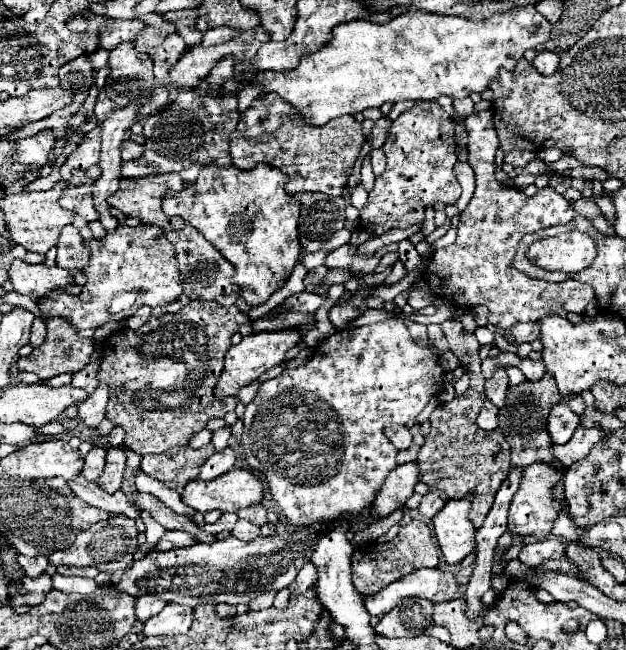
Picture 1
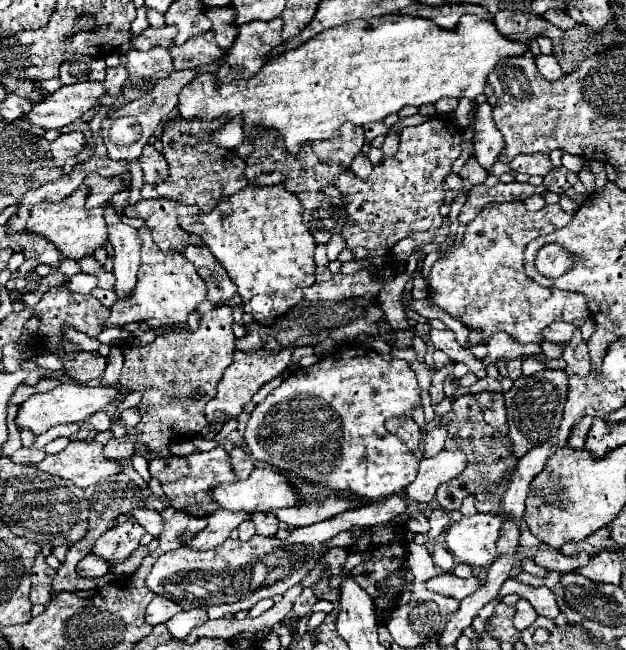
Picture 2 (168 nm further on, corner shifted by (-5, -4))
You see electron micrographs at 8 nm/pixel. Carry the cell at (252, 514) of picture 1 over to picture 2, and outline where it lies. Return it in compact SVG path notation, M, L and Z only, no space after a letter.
M254 513L252 517L256 525L256 533L264 537L274 537L278 531L278 519L274 519L270 513Z

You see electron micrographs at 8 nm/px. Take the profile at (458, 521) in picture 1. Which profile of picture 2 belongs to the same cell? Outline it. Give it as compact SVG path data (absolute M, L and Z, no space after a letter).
M476 513L462 517L446 531L446 547L460 561L474 567L490 567L496 561L496 543L502 531L502 515Z

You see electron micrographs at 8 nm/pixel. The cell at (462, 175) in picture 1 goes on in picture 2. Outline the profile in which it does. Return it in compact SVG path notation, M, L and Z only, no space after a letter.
M470 157L466 163L464 163L464 167L462 167L462 171L460 171L460 177L462 179L468 179L470 183L482 183L486 177L488 177L488 171L482 171L480 169L480 165L478 165L478 161L476 161L476 157Z

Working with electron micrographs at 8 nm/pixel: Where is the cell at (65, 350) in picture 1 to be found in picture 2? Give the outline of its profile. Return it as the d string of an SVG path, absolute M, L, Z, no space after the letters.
M56 353L62 357L62 361L66 363L66 375L72 377L76 383L86 383L90 379L96 379L96 377L102 377L104 375L104 367L108 363L106 357L102 357L100 353L78 353L76 359L66 359L66 355L62 353Z

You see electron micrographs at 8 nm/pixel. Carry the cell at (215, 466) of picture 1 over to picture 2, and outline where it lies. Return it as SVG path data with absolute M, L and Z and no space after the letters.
M236 447L232 453L230 453L230 457L232 457L232 467L234 467L234 473L238 475L238 479L246 479L246 477L250 477L250 473L254 471L254 459L244 451L244 449L240 449L240 447Z

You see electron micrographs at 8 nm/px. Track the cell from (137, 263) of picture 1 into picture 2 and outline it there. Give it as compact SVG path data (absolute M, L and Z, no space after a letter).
M140 229L142 237L142 265L138 271L138 283L134 295L128 299L118 299L110 309L110 317L106 319L106 327L124 327L126 323L148 323L152 329L172 329L176 325L184 325L188 315L198 309L198 305L206 299L206 283L196 273L194 265L186 261L180 253L162 253L152 239L150 229Z

